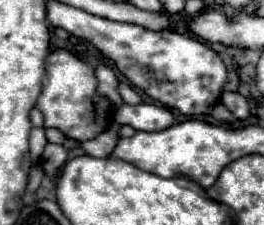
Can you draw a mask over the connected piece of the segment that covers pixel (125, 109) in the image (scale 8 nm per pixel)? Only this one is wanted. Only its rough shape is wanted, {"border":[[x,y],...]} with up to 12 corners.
{"border":[[122,104],[118,124],[156,132],[174,124],[162,104]]}

